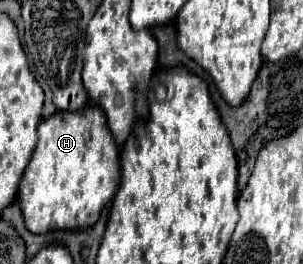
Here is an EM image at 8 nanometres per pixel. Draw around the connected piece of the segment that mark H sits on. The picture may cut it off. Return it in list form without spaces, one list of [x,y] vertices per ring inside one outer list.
[[[88,103],[86,109],[78,113],[56,111],[40,121],[38,143],[20,181],[18,201],[24,223],[32,233],[92,227],[100,211],[112,201],[118,183],[118,145],[102,109]]]

